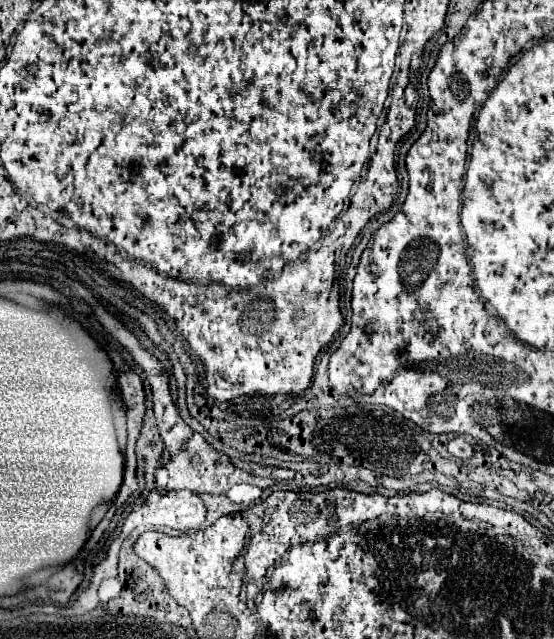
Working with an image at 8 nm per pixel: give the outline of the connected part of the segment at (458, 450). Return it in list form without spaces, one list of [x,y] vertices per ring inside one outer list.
[[[456,437],[448,443],[448,453],[456,459],[462,459],[462,461],[468,461],[472,455],[474,455],[474,447],[470,443],[464,441],[464,437]]]

